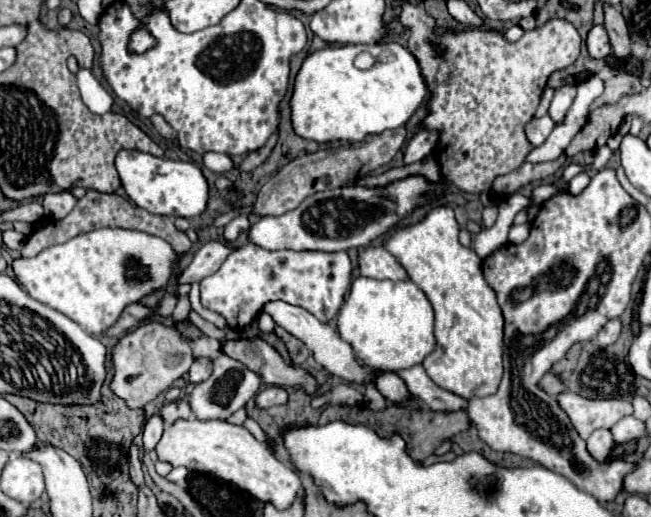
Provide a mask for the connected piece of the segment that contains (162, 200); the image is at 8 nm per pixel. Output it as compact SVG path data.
M121 149L115 157L115 167L121 179L121 187L129 195L129 199L157 215L173 215L173 217L197 217L205 211L209 199L209 187L201 173L201 169L193 163L173 161L167 157L155 157L143 151L127 151Z

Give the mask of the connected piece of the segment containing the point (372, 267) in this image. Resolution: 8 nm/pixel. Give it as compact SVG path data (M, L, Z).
M385 247L363 249L359 253L359 271L363 277L371 279L393 279L393 281L409 279L405 267Z

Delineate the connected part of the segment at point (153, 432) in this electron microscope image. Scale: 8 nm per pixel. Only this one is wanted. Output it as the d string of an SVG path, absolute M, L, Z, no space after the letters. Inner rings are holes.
M151 415L145 419L143 423L143 447L145 451L153 451L155 443L161 439L165 421L161 419L161 415Z

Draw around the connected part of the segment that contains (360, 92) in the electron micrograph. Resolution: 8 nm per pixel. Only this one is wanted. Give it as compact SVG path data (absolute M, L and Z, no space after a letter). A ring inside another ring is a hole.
M399 43L325 47L325 49L309 53L305 57L301 69L295 75L293 95L289 101L291 125L299 137L311 139L317 143L327 143L327 141L355 143L355 141L363 141L367 135L377 135L387 129L401 127L417 111L417 107L423 103L425 95L427 95L427 87L423 83L423 77L419 75L419 65L417 65L415 57ZM361 51L369 51L377 59L377 63L367 71L359 71L353 65L355 55Z

